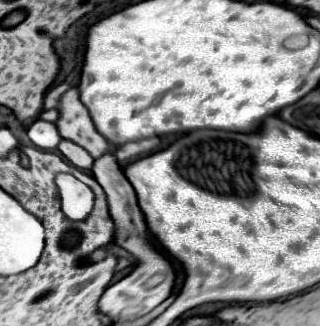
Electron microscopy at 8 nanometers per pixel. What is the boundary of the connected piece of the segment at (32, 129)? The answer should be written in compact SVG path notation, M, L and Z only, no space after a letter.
M40 118L27 129L27 135L36 147L50 151L56 151L62 141L54 123Z

